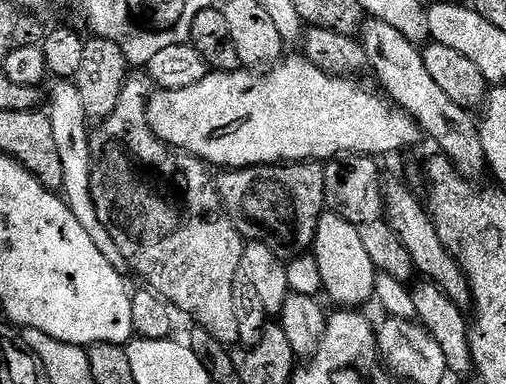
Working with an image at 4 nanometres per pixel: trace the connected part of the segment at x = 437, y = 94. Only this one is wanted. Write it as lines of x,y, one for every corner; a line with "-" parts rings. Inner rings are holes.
370,18
361,27
360,41
367,53
369,69
378,77
377,85
381,87
387,98
401,110
406,110
418,124
419,131
426,134
438,145
437,149
446,155
446,159
460,173
471,180
478,180
488,167
484,146
481,143
479,123
475,115
455,104
449,96
437,86
436,80
424,68
422,51
415,43
410,42
392,24
384,24
380,20

